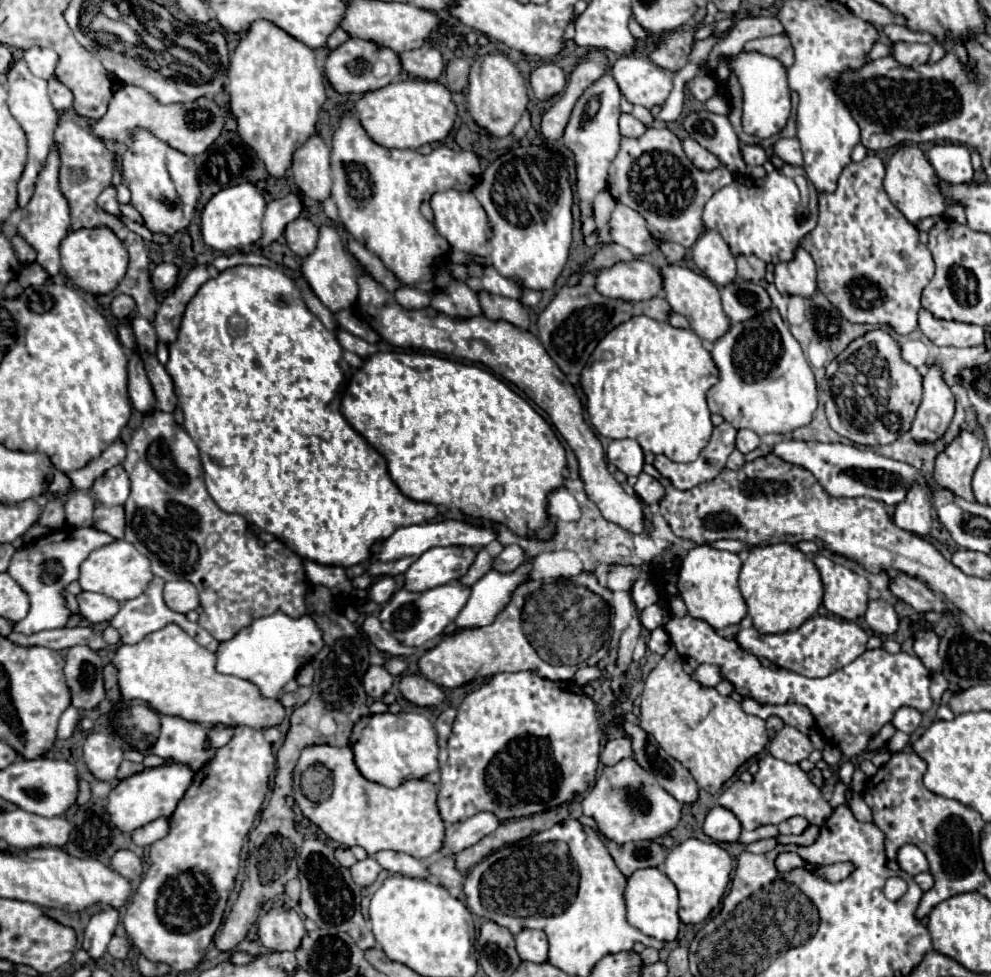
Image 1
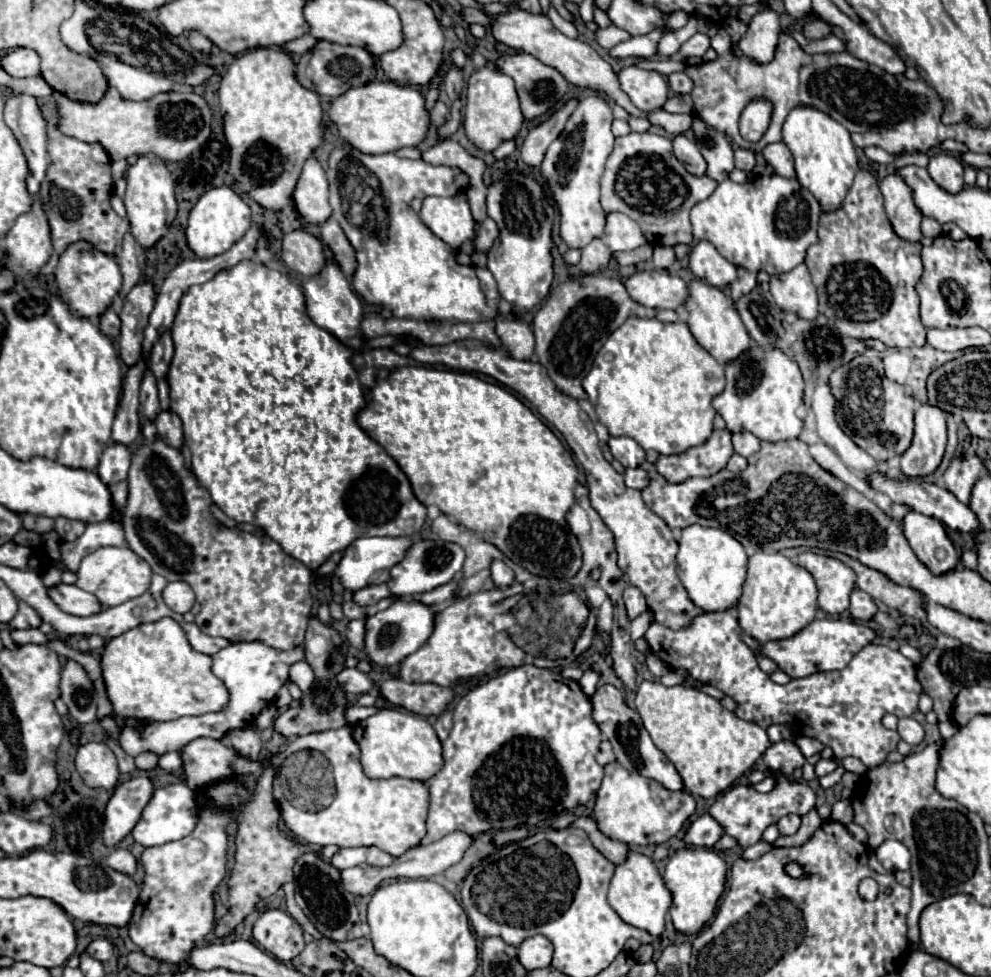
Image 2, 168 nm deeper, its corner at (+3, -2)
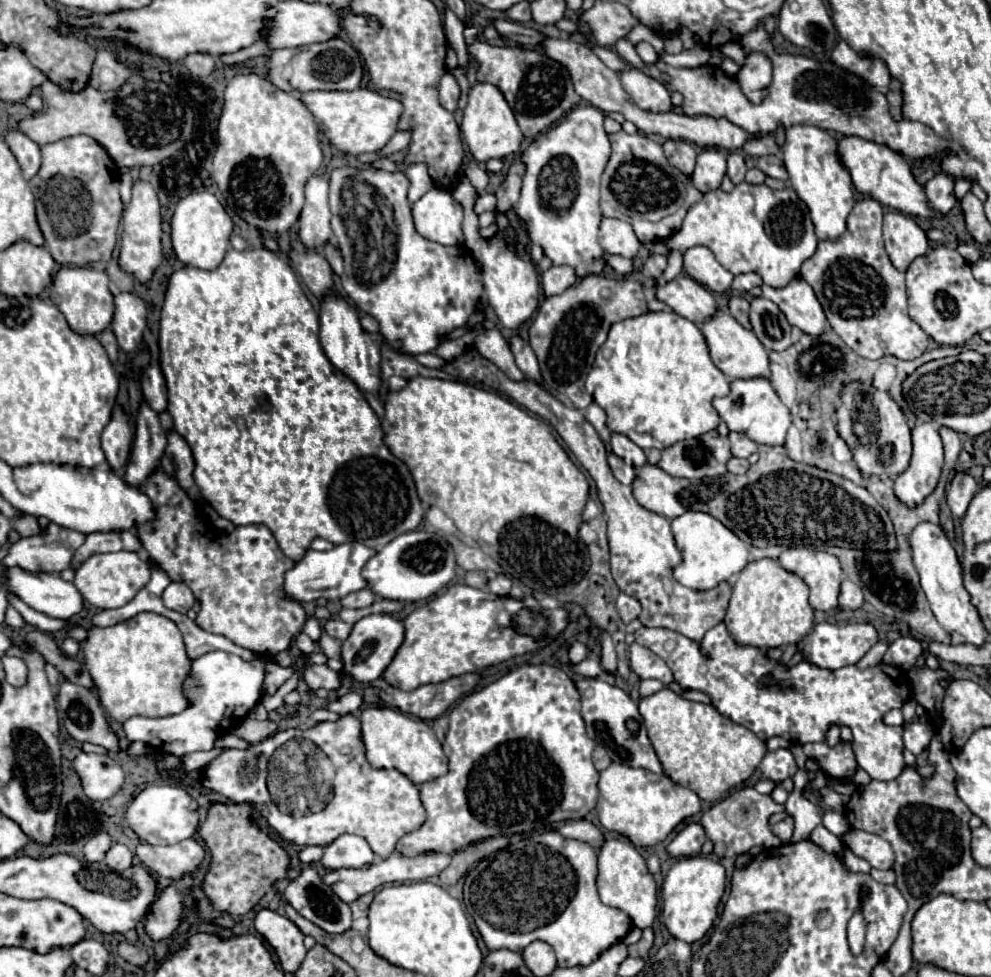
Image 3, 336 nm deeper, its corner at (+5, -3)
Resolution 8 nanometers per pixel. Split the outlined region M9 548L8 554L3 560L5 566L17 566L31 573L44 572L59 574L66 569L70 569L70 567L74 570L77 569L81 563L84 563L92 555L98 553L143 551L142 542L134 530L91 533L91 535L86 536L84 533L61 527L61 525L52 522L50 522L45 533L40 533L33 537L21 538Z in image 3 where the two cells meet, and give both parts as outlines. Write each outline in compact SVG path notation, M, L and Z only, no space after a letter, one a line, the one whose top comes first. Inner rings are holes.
M50 522L45 533L21 538L17 543L9 547L10 549L3 560L3 564L5 566L17 566L31 573L60 574L60 572L72 567L72 558L75 557L76 550L84 544L85 539L86 535L84 533Z
M134 530L91 533L76 550L75 557L72 558L72 568L77 569L92 555L117 551L142 552L143 546L138 534Z

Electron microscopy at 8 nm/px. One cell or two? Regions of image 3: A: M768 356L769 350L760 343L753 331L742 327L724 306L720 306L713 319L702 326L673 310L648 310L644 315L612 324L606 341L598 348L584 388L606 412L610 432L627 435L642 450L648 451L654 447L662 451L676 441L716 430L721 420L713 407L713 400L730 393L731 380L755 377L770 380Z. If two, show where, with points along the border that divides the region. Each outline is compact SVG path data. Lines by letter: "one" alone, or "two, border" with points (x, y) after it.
A: two, border (701, 326), (700, 330), (705, 339), (711, 360), (731, 379)

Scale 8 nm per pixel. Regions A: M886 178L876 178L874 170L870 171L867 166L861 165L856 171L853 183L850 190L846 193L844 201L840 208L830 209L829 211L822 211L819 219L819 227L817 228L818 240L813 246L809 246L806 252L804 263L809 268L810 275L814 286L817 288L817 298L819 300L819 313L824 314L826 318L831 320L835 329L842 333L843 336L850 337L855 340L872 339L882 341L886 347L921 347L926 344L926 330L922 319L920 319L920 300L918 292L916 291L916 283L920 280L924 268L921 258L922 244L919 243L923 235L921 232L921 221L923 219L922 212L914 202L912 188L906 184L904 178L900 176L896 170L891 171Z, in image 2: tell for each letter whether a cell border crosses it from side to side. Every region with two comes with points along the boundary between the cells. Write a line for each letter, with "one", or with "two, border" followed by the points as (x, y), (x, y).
A: two, border (880, 178), (878, 182), (883, 198), (883, 207), (891, 226), (901, 237), (918, 242)

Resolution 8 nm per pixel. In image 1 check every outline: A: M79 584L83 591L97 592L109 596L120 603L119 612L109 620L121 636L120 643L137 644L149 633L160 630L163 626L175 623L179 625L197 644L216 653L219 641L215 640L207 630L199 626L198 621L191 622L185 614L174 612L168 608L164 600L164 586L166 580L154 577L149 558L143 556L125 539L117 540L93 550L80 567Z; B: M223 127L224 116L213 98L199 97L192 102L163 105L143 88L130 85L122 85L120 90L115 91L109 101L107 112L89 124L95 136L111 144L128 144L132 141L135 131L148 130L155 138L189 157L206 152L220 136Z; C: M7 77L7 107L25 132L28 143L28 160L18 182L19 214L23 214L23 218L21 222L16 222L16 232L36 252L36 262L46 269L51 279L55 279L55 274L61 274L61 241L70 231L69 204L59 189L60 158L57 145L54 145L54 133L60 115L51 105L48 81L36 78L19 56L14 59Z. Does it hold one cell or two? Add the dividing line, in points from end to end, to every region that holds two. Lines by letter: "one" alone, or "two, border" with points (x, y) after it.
A: two, border (153, 576), (141, 593), (120, 603)
B: one
C: two, border (53, 144), (37, 176), (32, 195), (20, 209)

